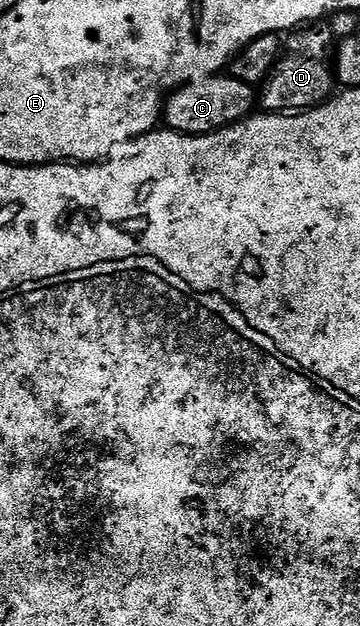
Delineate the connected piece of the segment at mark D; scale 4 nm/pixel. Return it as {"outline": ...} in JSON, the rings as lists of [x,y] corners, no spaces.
{"outline":[[[327,20],[313,21],[310,25],[301,25],[300,28],[291,30],[282,49],[283,56],[272,68],[267,81],[263,82],[263,108],[269,113],[302,113],[329,104],[338,89],[333,61],[337,41]]]}

